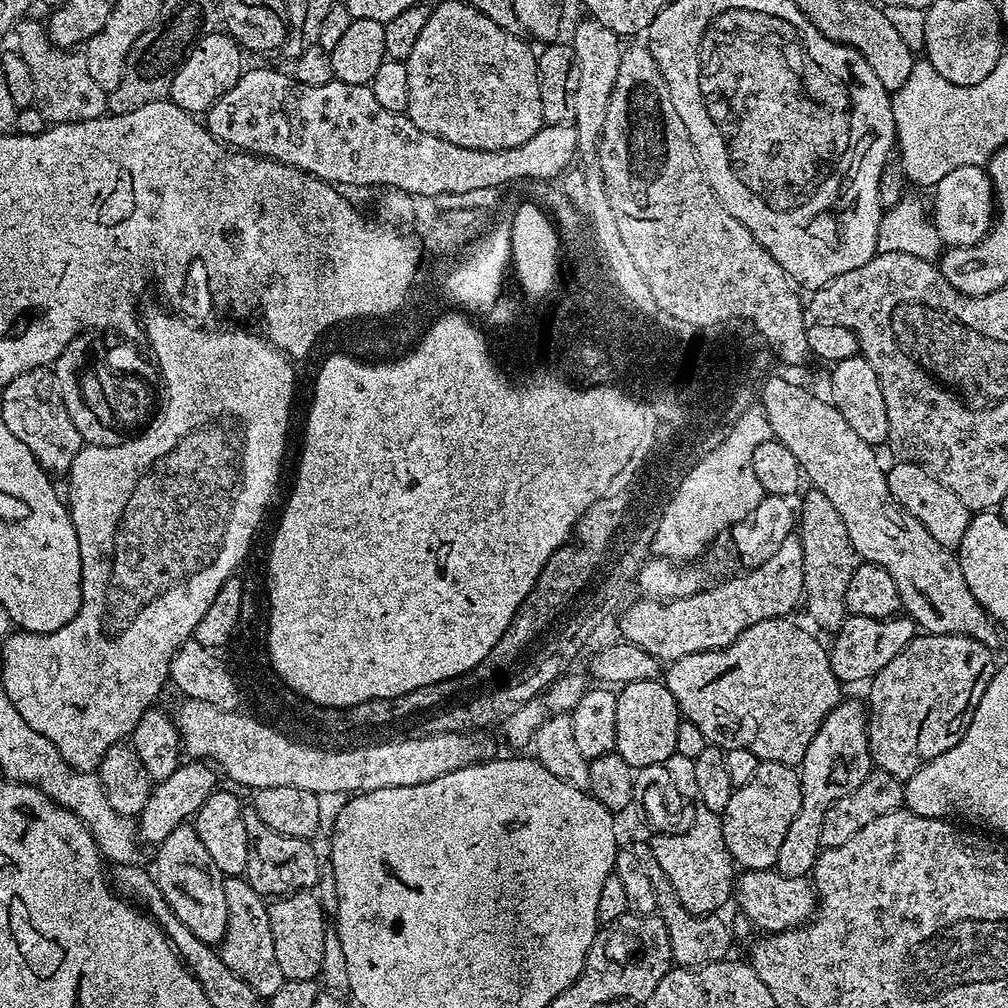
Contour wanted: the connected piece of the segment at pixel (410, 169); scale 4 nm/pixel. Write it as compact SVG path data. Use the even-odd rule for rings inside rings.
M252 68L249 72L248 69L241 71L238 82L234 82L234 86L230 86L230 90L226 90L226 94L222 94L222 98L218 98L208 107L206 127L211 136L229 149L251 152L257 156L265 156L268 160L277 160L283 164L301 168L304 172L317 176L319 180L326 180L333 186L345 186L344 184L349 184L352 188L368 188L371 184L389 184L387 186L389 189L406 192L413 198L432 194L461 194L465 193L465 189L468 188L478 188L481 185L497 186L510 182L512 179L542 179L552 182L555 181L559 172L568 165L571 165L578 156L576 131L573 125L568 122L545 124L543 128L538 130L538 134L534 134L534 138L522 142L522 146L518 146L517 148L507 148L506 150L470 150L466 146L454 146L434 134L426 134L422 130L418 130L418 126L414 126L412 119L405 113L391 112L382 106L378 106L378 102L374 102L374 94L371 87L367 84L347 84L333 78L333 80L326 82L322 86L306 86L305 84L300 84L295 76L287 71L284 72L275 72L272 68Z

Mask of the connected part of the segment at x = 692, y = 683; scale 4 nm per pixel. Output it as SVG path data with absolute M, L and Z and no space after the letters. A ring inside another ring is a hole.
M777 618L775 620L762 620L757 624L750 625L742 630L740 634L732 642L725 645L724 648L714 648L705 652L696 654L686 654L671 661L667 665L666 671L663 673L663 683L668 685L668 690L677 709L685 720L693 723L704 735L709 745L715 746L721 750L729 750L728 748L741 748L744 752L749 752L752 756L757 756L757 761L763 762L778 762L779 764L790 764L793 766L799 765L801 758L804 757L806 746L813 738L813 734L817 730L817 726L824 720L825 713L829 712L836 703L839 703L842 698L840 688L842 689L841 681L834 678L834 674L830 670L830 662L828 661L828 649L822 643L819 644L810 633L804 628L799 628L796 624L791 624L791 619Z

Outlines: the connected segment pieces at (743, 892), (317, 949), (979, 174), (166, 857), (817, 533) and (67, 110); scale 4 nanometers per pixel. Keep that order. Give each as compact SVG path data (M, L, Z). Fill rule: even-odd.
M767 868L741 871L734 880L734 904L735 900L744 911L745 918L757 924L761 928L759 931L764 934L800 927L813 915L818 903L813 885L805 877L783 876Z
M311 891L289 892L287 896L273 899L268 904L270 938L274 940L274 955L278 958L278 970L285 980L316 980L322 970L322 942L326 938L324 908L312 897Z
M967 164L942 174L932 192L932 216L930 223L941 242L948 248L961 248L976 244L994 223L994 193L992 182L979 164Z
M191 823L180 824L160 844L155 845L156 868L154 875L158 890L166 898L170 910L198 938L206 944L219 945L226 930L226 894L224 882L226 877L220 873L218 866L210 859L206 846L198 838Z
M813 487L807 491L799 497L800 508L798 504L794 516L794 532L802 550L802 608L808 611L814 623L835 630L840 627L846 615L844 594L850 571L848 535L842 520L838 518L838 512L834 506L830 506L826 496Z
M24 18L16 24L15 51L30 66L30 74L34 74L34 98L32 104L42 114L49 125L69 124L70 122L86 122L108 112L108 93L90 78L90 70L86 70L86 62L79 51L60 48L52 43L43 23Z

